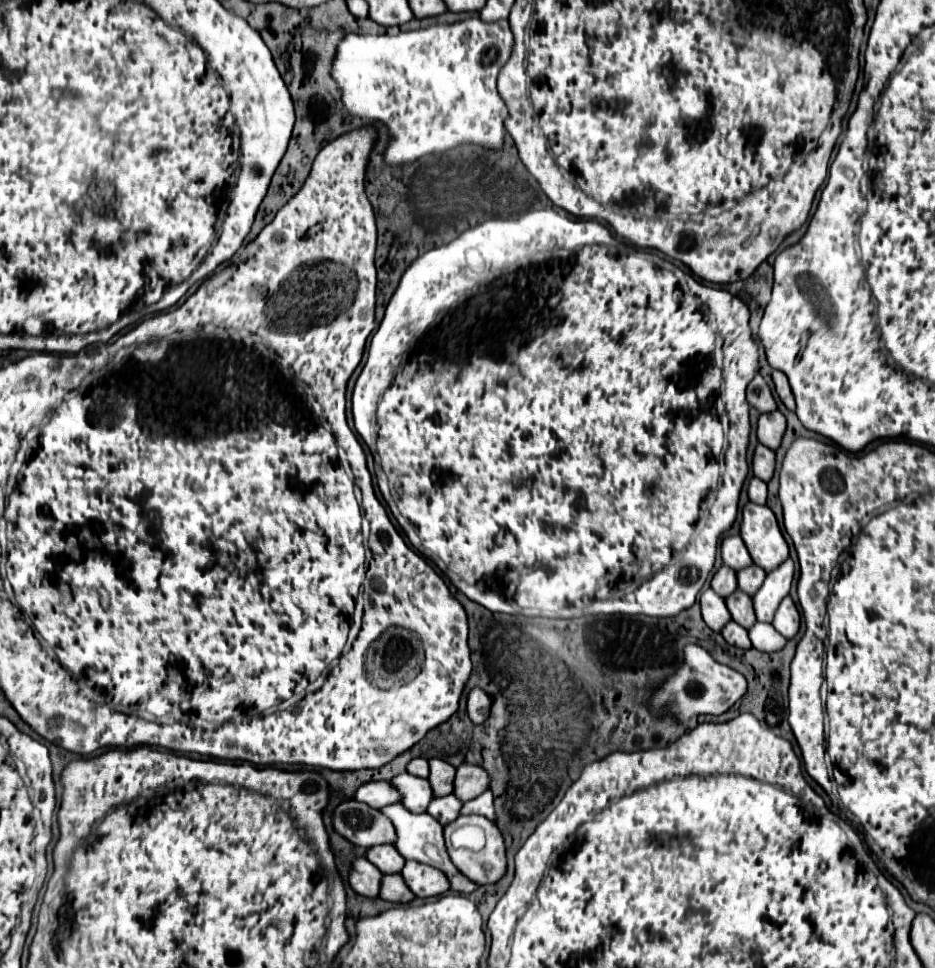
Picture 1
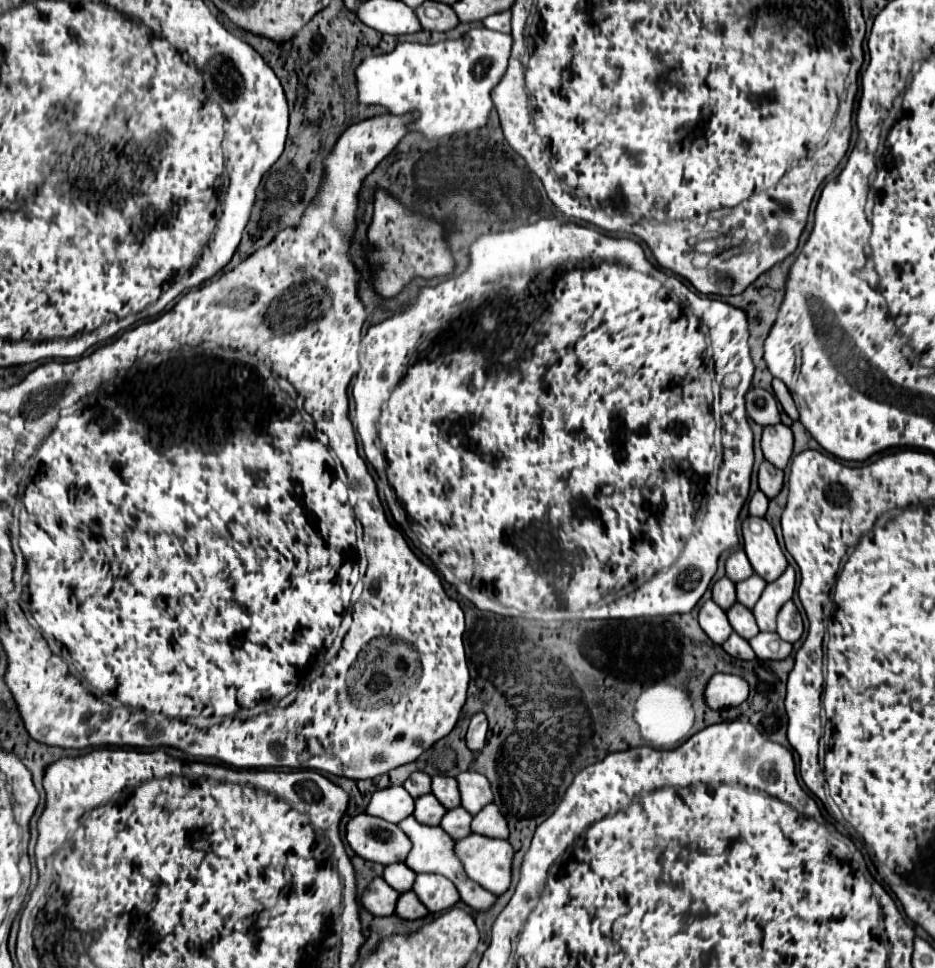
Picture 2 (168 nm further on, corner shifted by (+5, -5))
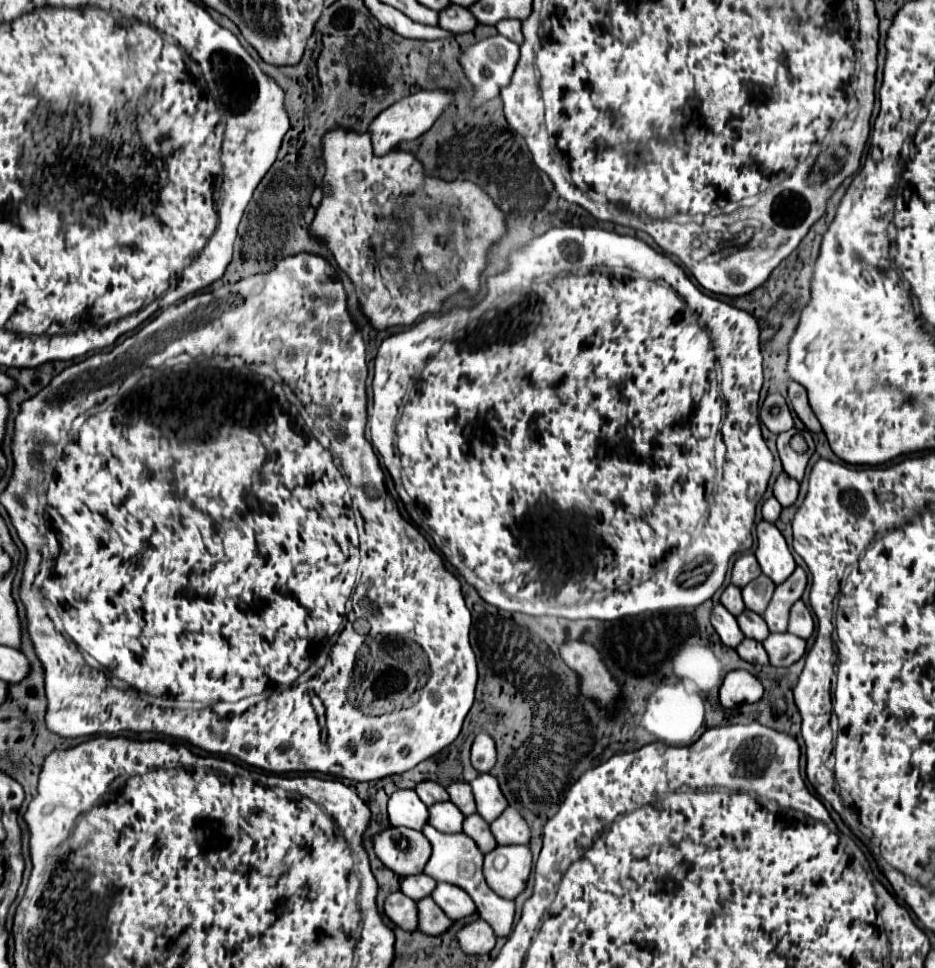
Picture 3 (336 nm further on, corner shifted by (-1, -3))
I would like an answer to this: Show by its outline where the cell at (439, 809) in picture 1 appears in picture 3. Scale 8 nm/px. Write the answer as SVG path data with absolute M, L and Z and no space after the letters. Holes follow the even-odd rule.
M473 813L471 817L465 817L463 833L467 833L483 853L489 853L497 845L495 839L491 837L491 831L487 829L487 821L477 813Z

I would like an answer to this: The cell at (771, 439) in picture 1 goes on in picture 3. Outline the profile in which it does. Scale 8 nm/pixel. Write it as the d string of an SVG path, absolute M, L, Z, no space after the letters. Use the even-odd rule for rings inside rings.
M789 429L785 433L779 433L777 435L777 451L779 451L779 457L781 457L781 463L783 463L783 469L789 477L801 481L803 475L805 475L805 467L807 467L807 461L809 461L809 453L797 453L791 449L789 445L789 439L795 435L795 433L803 433L805 431L799 431L799 429Z

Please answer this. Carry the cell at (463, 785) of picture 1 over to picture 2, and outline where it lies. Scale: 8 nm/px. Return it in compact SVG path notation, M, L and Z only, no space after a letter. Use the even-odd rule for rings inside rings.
M465 771L457 777L457 781L459 781L459 791L461 791L461 801L463 801L461 805L471 815L475 815L477 811L481 811L481 807L493 801L491 785L485 775L475 773L475 771Z

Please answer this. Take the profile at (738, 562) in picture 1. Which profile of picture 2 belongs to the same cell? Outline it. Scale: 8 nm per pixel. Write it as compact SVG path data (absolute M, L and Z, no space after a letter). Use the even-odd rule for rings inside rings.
M737 549L737 551L731 553L731 557L725 563L725 569L727 569L727 577L733 583L745 581L745 579L749 579L753 575L753 567L751 567L751 563L749 563L743 549Z

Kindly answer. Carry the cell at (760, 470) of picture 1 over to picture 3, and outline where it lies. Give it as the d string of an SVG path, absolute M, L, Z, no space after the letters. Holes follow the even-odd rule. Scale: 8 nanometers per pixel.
M781 471L779 477L777 477L777 481L775 481L775 487L773 487L775 499L777 499L783 507L789 507L789 505L795 503L797 493L799 493L799 483L797 483L793 477L789 477L785 471Z

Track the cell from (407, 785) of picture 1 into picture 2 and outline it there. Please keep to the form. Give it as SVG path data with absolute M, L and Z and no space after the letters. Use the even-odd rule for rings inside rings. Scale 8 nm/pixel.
M431 793L415 799L415 813L413 815L423 825L439 825L445 811L447 809L441 803L437 803L437 799Z

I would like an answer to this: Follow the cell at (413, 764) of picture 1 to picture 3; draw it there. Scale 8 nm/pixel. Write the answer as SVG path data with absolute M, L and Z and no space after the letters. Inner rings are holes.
M421 781L417 787L415 787L415 791L417 791L417 795L419 795L419 799L423 799L425 801L425 805L429 807L429 805L433 805L433 803L437 803L437 801L447 801L449 797L447 797L447 791L439 785L439 783L435 783L435 781Z

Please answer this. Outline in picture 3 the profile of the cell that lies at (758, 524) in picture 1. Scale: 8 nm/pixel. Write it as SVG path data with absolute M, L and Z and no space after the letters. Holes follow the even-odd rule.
M767 521L757 523L757 551L755 557L763 569L763 573L773 583L783 583L795 571L795 559L785 543L781 531Z

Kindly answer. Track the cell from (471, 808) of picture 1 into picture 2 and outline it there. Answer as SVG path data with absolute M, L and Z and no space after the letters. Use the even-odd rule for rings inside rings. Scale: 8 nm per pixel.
M495 803L483 807L471 823L471 829L479 835L491 837L491 839L507 839L509 837L509 827L505 823L505 817L501 815L499 807Z

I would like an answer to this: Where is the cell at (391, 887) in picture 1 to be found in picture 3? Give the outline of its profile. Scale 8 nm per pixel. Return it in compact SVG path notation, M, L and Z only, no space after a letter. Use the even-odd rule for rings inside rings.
M423 897L417 901L417 915L419 915L419 931L439 935L443 933L453 921L435 905L431 897Z

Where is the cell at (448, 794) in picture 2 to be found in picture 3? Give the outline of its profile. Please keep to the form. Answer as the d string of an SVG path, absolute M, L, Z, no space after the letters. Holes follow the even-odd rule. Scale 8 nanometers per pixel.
M451 783L447 787L449 799L459 807L459 811L467 817L471 813L475 813L475 801L473 801L473 793L469 783Z

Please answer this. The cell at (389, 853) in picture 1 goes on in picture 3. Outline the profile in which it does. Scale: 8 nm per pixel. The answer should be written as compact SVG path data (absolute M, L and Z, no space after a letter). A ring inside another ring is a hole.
M419 873L419 875L409 875L401 881L401 891L411 897L413 901L419 901L427 895L431 895L431 889L435 889L435 881L425 875L425 873Z

